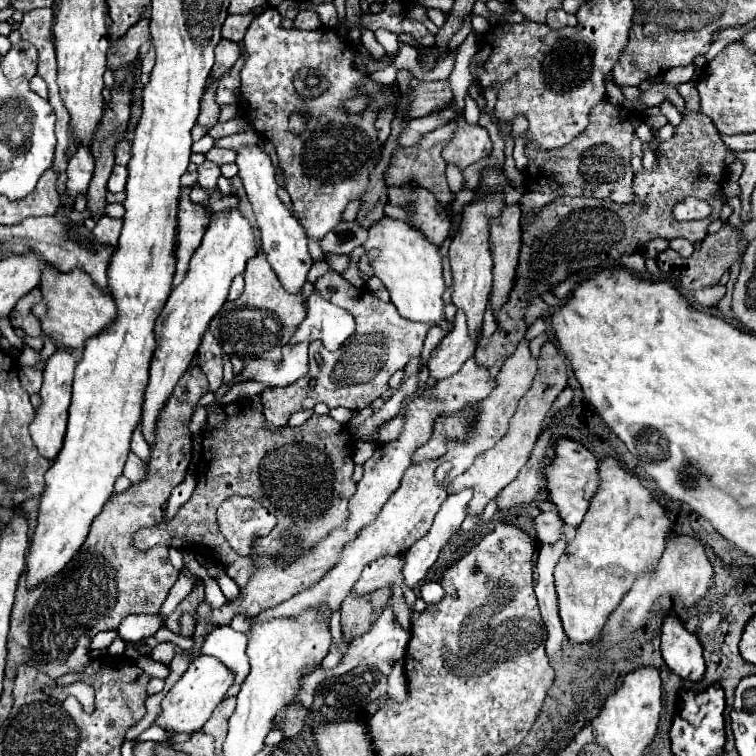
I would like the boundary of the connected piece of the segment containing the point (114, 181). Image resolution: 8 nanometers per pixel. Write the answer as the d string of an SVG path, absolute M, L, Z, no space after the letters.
M115 166L111 172L111 178L107 182L107 190L109 192L125 192L125 182L127 182L127 168Z

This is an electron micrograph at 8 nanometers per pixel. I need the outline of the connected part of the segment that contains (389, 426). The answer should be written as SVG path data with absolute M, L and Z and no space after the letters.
M397 416L393 420L389 420L383 428L381 428L381 436L379 436L379 444L387 444L391 440L395 440L399 434L401 434L401 428L403 428L403 418Z

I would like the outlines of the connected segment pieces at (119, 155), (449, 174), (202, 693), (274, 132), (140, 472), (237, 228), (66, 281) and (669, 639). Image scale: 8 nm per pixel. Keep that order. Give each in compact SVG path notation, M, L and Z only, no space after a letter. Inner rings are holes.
M124 140L115 148L115 163L118 165L127 165L131 158L131 144Z
M448 164L446 168L446 177L453 193L458 193L464 188L464 178L461 170L453 164Z
M199 656L195 658L187 672L177 680L177 684L169 690L169 694L163 700L163 712L159 714L157 722L161 728L165 730L173 730L177 734L181 732L197 732L203 728L203 724L211 718L211 712L215 710L215 706L225 698L227 690L233 686L233 672L219 662L213 656Z
M267 8L249 24L245 32L243 46L249 58L241 70L241 116L247 116L253 130L265 134L265 138L275 146L285 190L293 202L293 216L305 228L307 236L319 242L341 222L341 212L345 206L351 200L361 198L367 190L369 174L381 154L381 144L377 142L375 130L377 112L367 110L359 116L347 114L341 108L343 100L359 94L353 86L365 74L355 68L355 52L339 34L327 26L307 32L293 28L283 30L279 24L279 12L275 8ZM301 68L321 74L329 82L329 88L317 98L297 94L293 76ZM295 110L309 112L307 128L299 136L287 130L289 116Z
M133 452L129 454L127 458L127 464L125 464L125 470L123 470L123 476L127 476L133 484L145 480L147 476L147 468L145 468L145 462L141 458L137 458Z
M229 208L229 210L213 214L211 224L203 236L203 242L191 258L191 266L187 270L185 280L177 288L173 288L161 316L157 318L157 324L155 324L155 334L157 334L159 346L151 360L149 384L145 390L145 404L143 404L143 420L141 420L141 432L149 446L155 444L157 416L161 414L165 400L169 400L179 378L191 366L195 352L201 344L201 336L205 334L211 318L221 310L221 306L227 300L231 280L237 274L245 272L245 264L249 258L255 256L255 252L257 250L255 250L253 228L251 228L249 220L239 214L237 208Z
M47 266L47 270L41 276L39 290L47 306L45 316L39 318L43 334L51 336L57 344L69 350L81 352L85 340L101 332L117 316L113 298L107 292L101 292L97 284L93 284L93 278L87 272L81 272L79 268L77 272L57 272L51 266Z
M667 612L661 626L661 654L667 666L681 678L701 680L705 674L705 662L701 656L701 644L697 634L689 632L683 622Z

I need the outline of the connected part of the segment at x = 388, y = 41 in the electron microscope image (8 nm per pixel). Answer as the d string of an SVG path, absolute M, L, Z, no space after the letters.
M377 30L375 32L375 38L377 38L377 42L387 50L387 54L389 56L397 56L397 52L399 52L399 36L395 34L395 32L389 32L389 30Z

